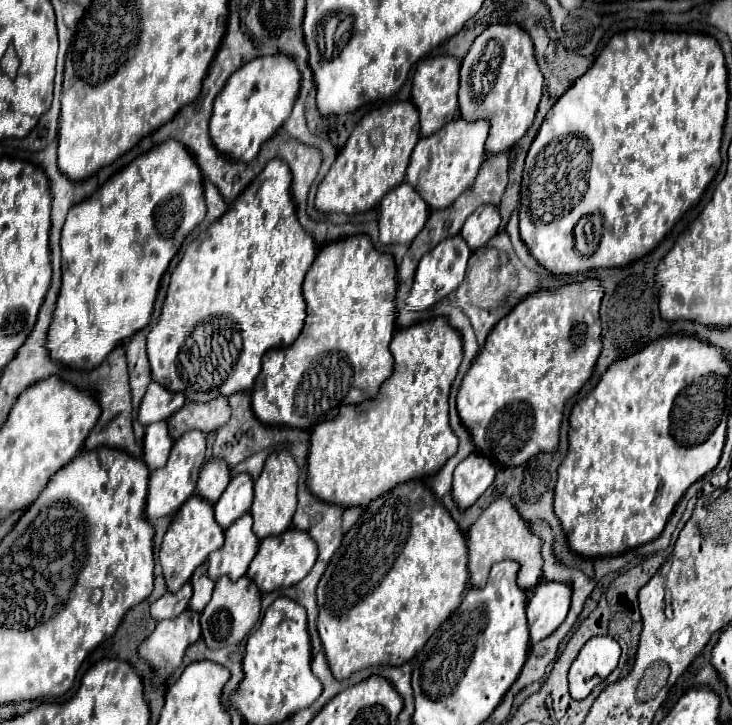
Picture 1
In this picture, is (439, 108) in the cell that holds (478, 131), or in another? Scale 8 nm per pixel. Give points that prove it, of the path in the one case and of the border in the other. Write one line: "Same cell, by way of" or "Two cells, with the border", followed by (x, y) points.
Two cells, with the border (421, 136), (429, 137), (431, 134), (436, 133), (436, 131), (443, 129), (444, 125), (447, 125), (450, 121), (453, 121), (455, 118), (458, 117)

